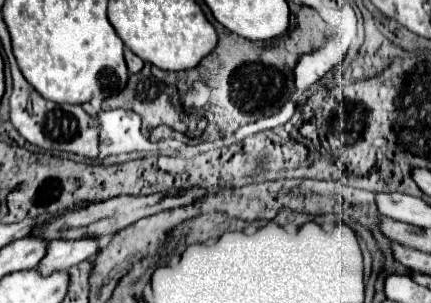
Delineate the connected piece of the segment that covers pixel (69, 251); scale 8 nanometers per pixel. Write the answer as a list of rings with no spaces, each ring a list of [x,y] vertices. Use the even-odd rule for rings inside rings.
[[[79,238],[79,240],[51,240],[49,254],[41,258],[35,266],[41,274],[53,274],[57,270],[69,270],[71,266],[95,258],[101,250],[101,240],[97,238]]]

